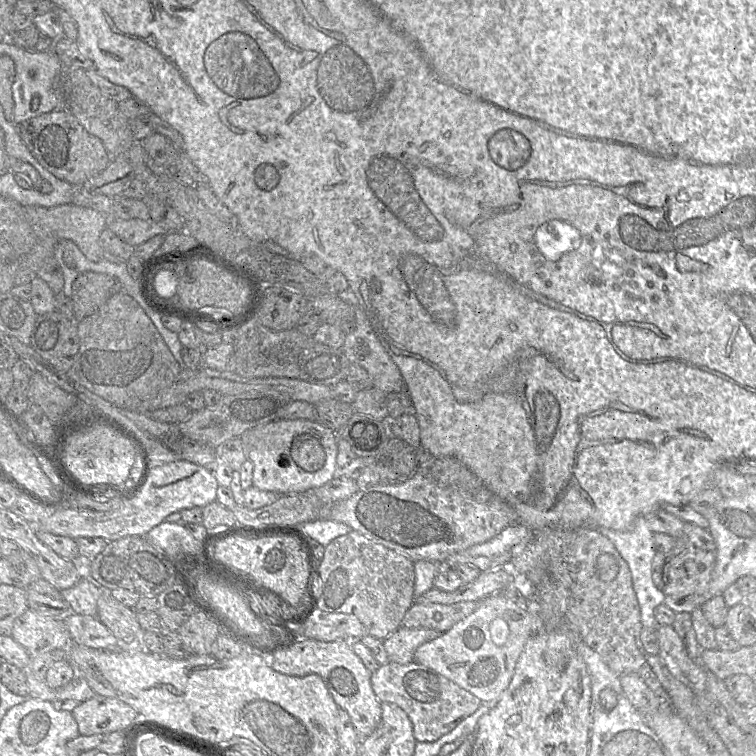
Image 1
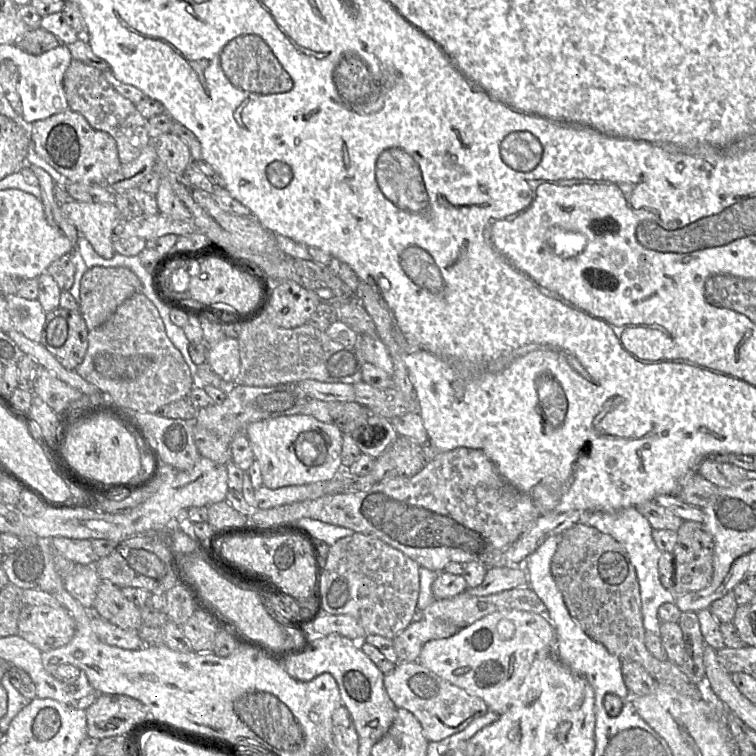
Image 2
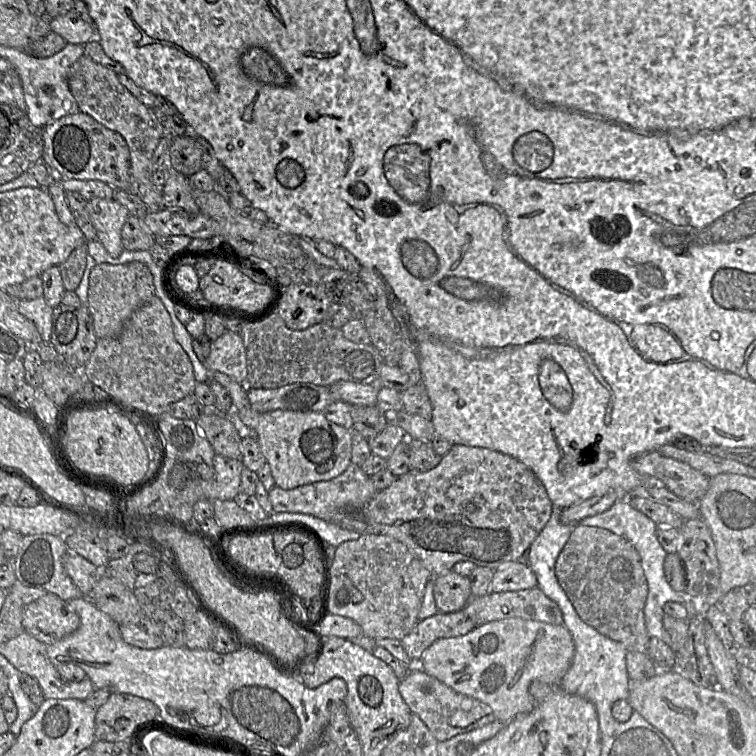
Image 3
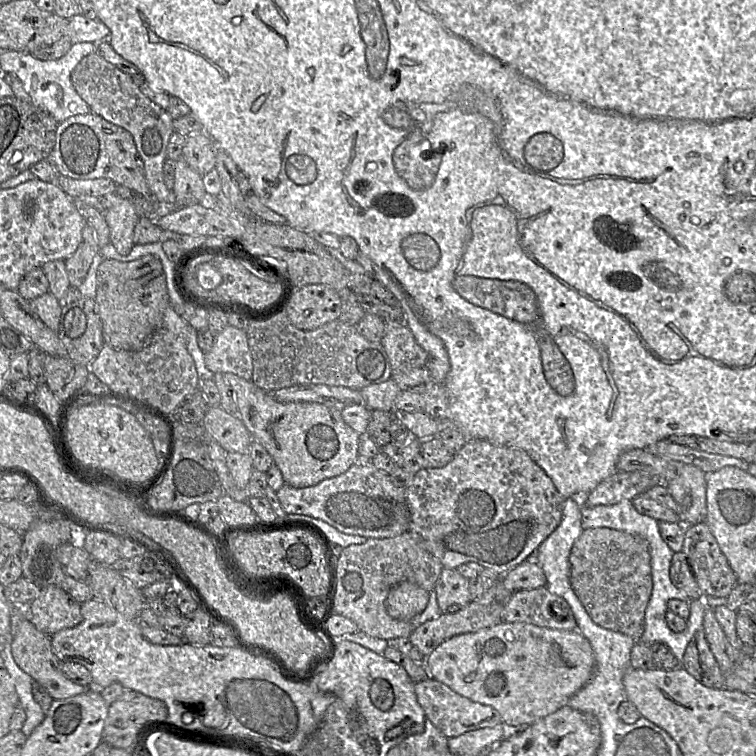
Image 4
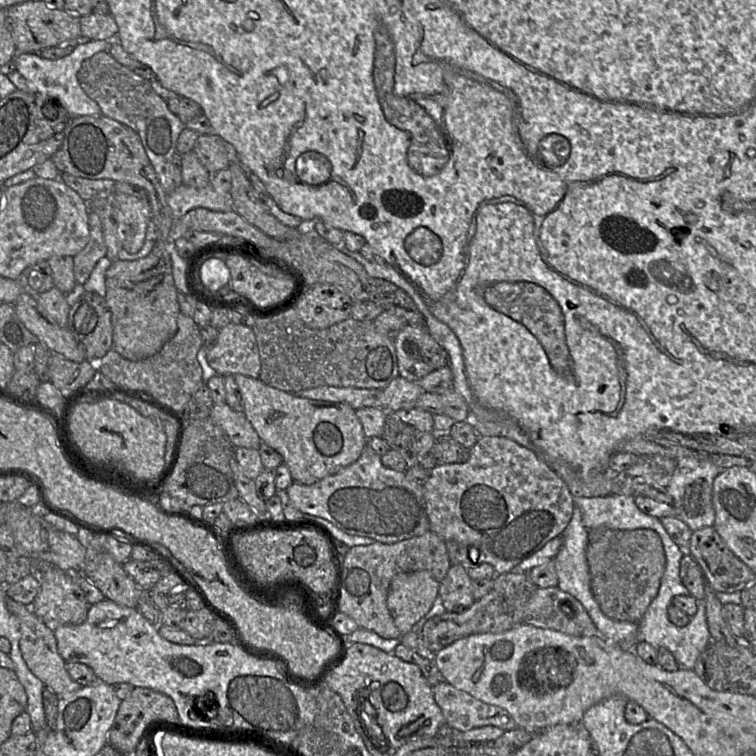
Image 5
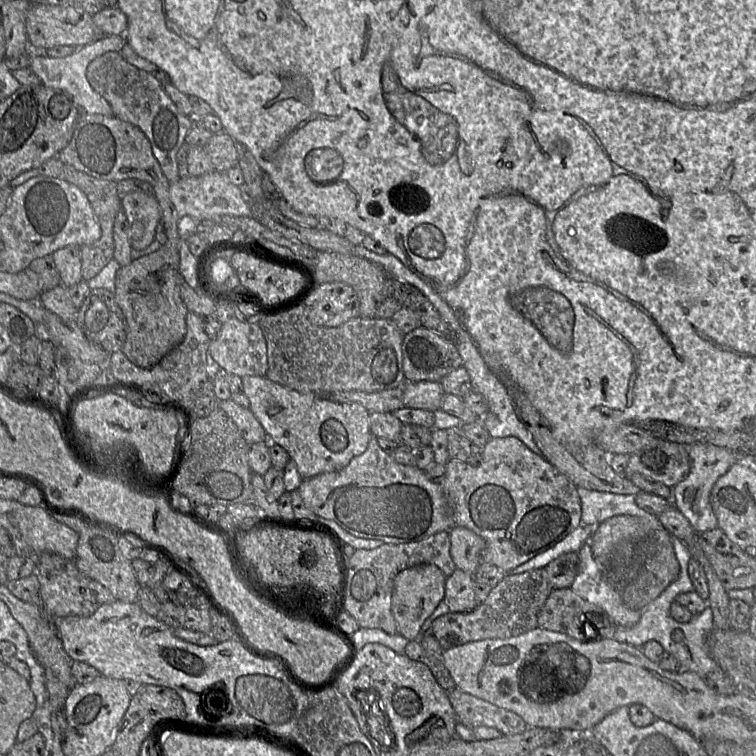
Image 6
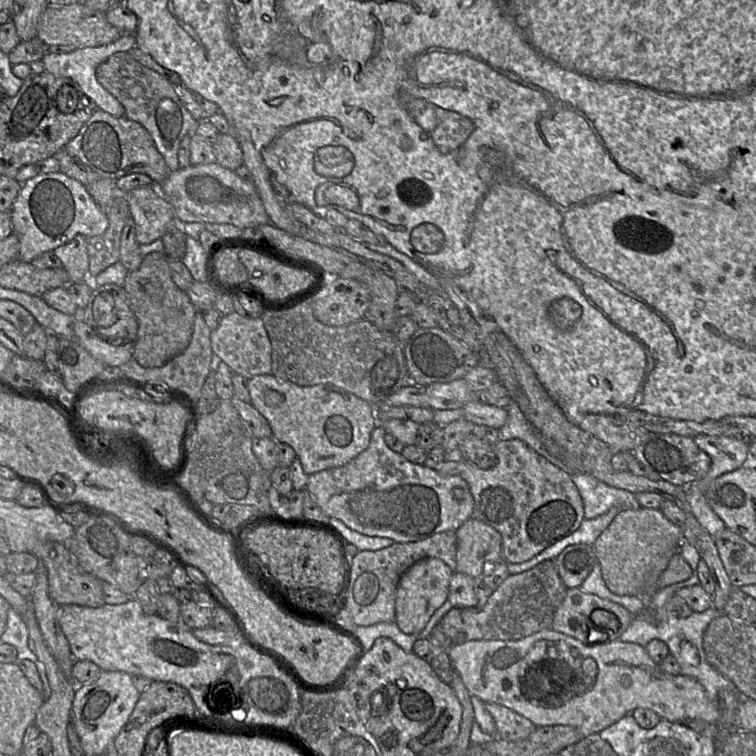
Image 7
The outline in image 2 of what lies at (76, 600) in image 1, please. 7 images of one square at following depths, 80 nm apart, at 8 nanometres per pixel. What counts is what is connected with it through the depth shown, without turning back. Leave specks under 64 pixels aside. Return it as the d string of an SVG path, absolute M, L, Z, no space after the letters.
M76 565L64 578L64 588L85 608L93 609L101 579L94 566Z

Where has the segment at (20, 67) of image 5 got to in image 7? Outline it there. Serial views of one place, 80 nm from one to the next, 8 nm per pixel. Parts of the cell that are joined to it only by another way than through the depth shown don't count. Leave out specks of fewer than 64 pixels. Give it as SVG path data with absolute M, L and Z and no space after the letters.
M134 32L123 33L119 39L109 44L77 48L70 54L54 55L47 52L42 58L40 66L55 76L68 77L77 82L83 93L95 104L96 110L102 110L115 117L124 117L125 109L123 105L98 82L96 68L111 55L118 52L129 52L135 46Z

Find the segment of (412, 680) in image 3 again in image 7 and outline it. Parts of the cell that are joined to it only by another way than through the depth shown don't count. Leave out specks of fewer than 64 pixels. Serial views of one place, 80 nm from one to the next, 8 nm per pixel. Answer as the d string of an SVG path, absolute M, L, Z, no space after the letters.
M484 703L484 706L494 719L498 738L507 741L524 740L537 728L530 720L507 707L494 703Z

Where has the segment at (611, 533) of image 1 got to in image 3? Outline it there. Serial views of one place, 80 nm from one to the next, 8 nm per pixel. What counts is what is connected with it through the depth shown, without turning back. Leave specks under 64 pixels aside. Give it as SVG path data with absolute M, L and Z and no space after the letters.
M624 499L615 503L611 508L582 519L579 524L584 526L594 526L605 528L616 535L627 539L637 550L641 558L641 564L648 583L648 596L644 607L645 626L649 637L657 637L671 647L672 640L669 633L663 626L664 604L668 601L682 603L686 606L688 618L701 615L693 607L692 600L684 592L676 592L672 589L665 578L664 560L667 552L661 546L657 539L657 525L642 512L635 509L629 499Z

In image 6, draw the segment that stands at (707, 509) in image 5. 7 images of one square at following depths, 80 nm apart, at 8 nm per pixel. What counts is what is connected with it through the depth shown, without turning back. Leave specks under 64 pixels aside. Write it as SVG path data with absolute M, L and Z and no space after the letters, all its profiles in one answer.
M693 443L687 445L686 449L690 459L690 470L688 475L672 488L674 507L687 518L693 529L700 534L718 527L717 518L710 504L711 490L715 482L737 463L737 456L728 449L711 444Z

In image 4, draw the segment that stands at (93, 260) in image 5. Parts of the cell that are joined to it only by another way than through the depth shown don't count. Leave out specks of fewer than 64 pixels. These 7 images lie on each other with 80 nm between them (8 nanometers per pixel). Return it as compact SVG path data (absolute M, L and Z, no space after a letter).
M86 225L80 245L70 257L65 259L65 268L71 287L79 288L83 283L100 248L95 230L90 225Z

